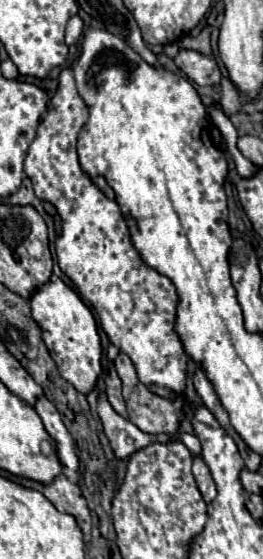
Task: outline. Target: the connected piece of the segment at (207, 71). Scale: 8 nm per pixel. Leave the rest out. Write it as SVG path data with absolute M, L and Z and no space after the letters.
M181 49L173 61L181 69L181 73L185 73L197 85L217 85L221 79L215 59L205 57L197 51Z

